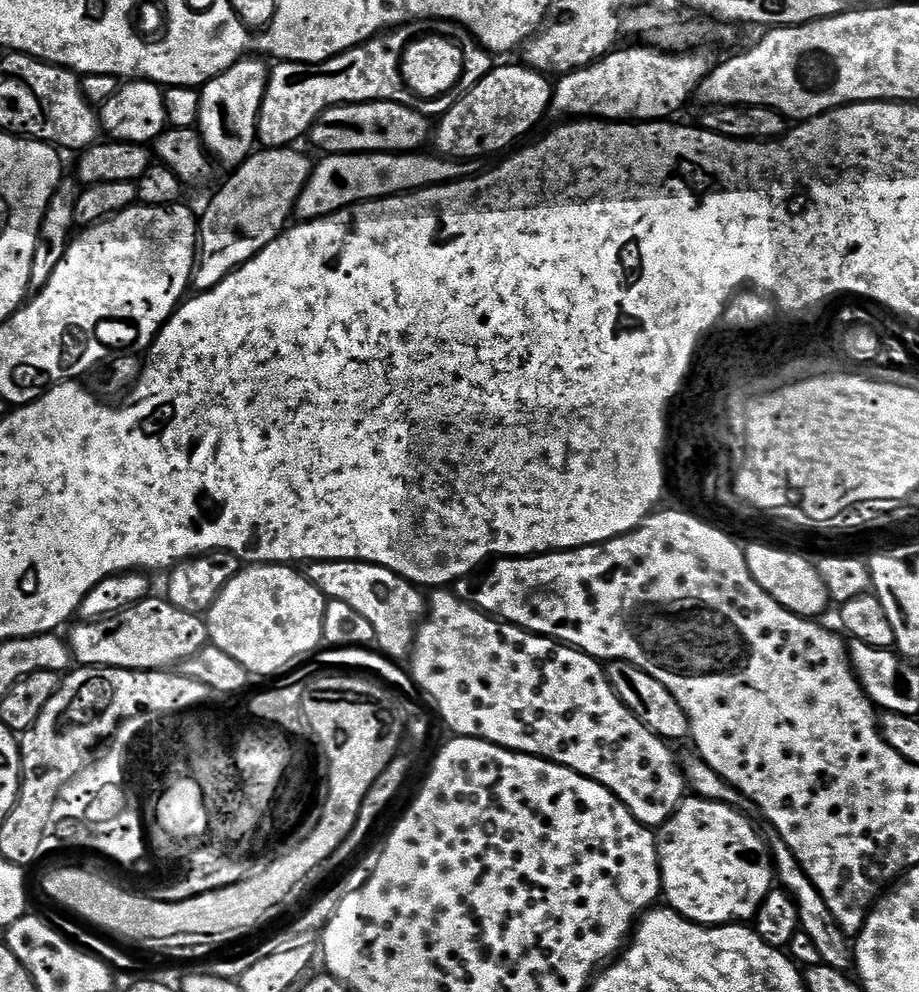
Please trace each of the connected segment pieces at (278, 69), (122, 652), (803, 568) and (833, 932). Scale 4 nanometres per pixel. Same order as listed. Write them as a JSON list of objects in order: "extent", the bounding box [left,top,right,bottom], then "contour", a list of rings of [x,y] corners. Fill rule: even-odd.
[{"extent":[256,20,424,149],"contour":[[[414,20],[398,28],[385,30],[373,40],[346,50],[321,64],[276,62],[268,73],[266,94],[258,114],[256,138],[261,149],[290,148],[309,135],[314,122],[328,108],[343,104],[365,104],[389,100],[412,108],[408,90],[402,90],[404,42],[424,28],[424,20]]]},{"extent":[66,598,209,672],"contour":[[[149,598],[123,608],[114,616],[102,620],[81,619],[79,623],[67,629],[66,643],[71,659],[89,668],[121,668],[131,672],[168,670],[183,665],[209,643],[205,617],[186,614],[186,610],[178,610],[166,598]]]},{"extent":[746,543,830,618],"contour":[[[771,543],[747,545],[746,555],[750,572],[762,590],[770,594],[785,608],[799,616],[820,618],[830,605],[830,595],[819,567],[807,560],[799,551],[788,551]]]},{"extent":[770,839,854,973],"contour":[[[773,839],[770,851],[774,861],[775,879],[778,881],[779,887],[785,888],[794,898],[800,914],[800,931],[810,934],[811,940],[814,941],[816,949],[818,949],[820,963],[834,966],[834,970],[851,973],[854,968],[854,944],[842,930],[842,926],[838,926],[838,918],[834,918],[830,906],[826,906],[826,898],[822,898],[822,894],[816,889],[814,882],[810,882],[806,870],[794,858],[794,854],[786,846],[784,840]]]}]

